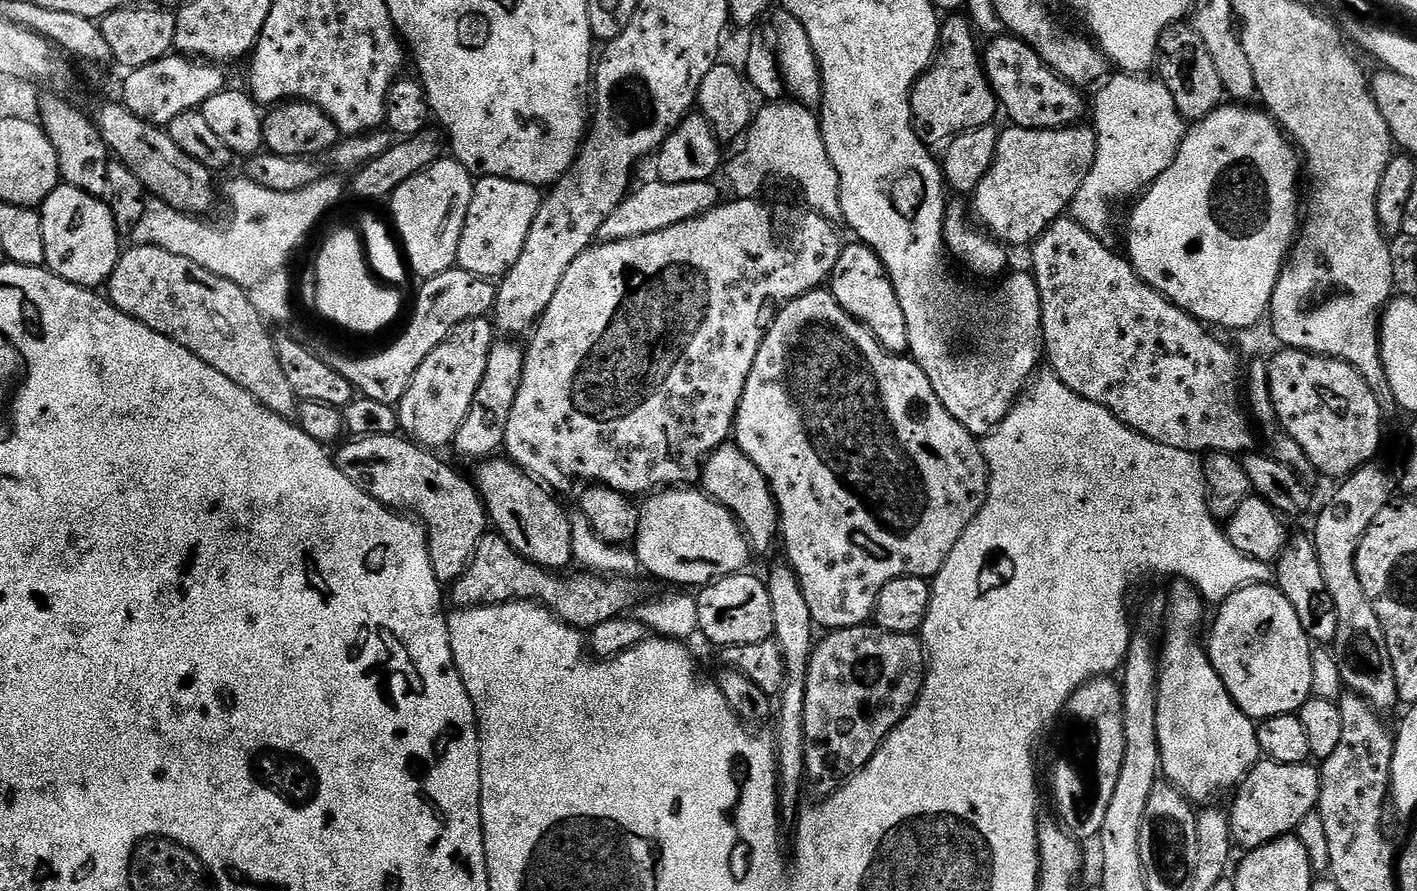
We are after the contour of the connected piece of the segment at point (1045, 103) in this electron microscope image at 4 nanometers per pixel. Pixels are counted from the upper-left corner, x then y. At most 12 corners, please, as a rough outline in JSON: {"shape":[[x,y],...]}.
{"shape":[[1003,34],[984,73],[1017,128],[1070,128],[1084,100],[1036,51]]}

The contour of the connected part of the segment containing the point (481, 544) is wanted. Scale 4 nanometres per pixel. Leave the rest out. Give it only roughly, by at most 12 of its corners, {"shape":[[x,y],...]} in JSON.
{"shape":[[485,534],[451,585],[456,608],[535,602],[577,630],[632,604],[627,579],[563,580]]}

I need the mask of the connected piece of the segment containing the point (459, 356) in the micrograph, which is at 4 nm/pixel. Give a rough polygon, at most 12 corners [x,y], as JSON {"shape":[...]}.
{"shape":[[462,322],[418,366],[400,432],[455,441],[470,414],[494,324]]}

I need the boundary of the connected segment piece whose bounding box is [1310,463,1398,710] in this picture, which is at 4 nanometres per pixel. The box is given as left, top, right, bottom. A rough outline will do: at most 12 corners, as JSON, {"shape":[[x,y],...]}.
{"shape":[[1365,464],[1321,510],[1316,546],[1338,610],[1344,683],[1397,707],[1382,622],[1358,582],[1356,550],[1390,503]]}

